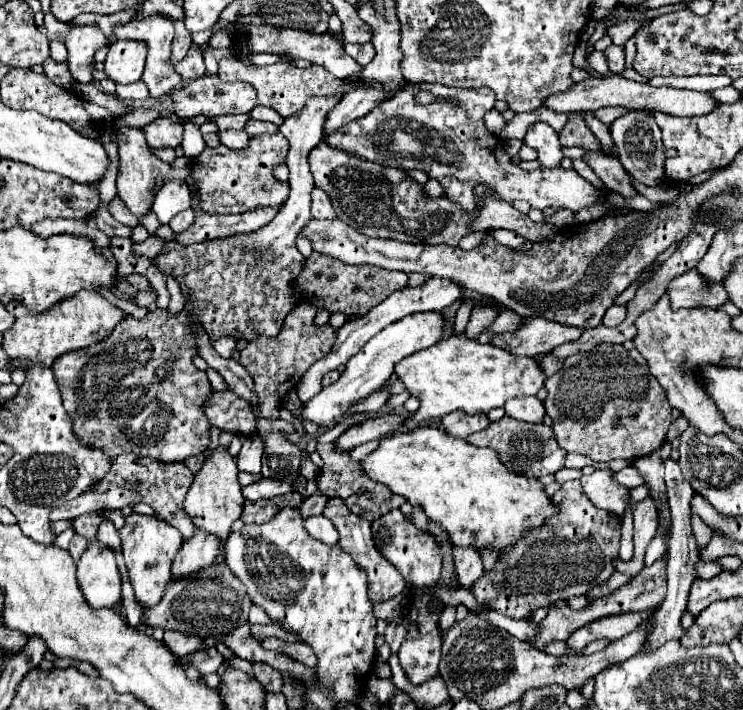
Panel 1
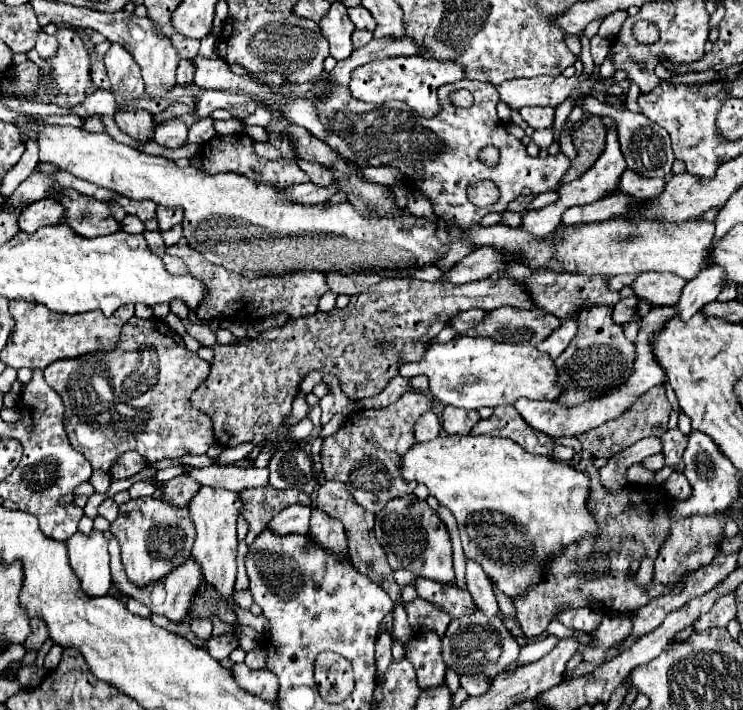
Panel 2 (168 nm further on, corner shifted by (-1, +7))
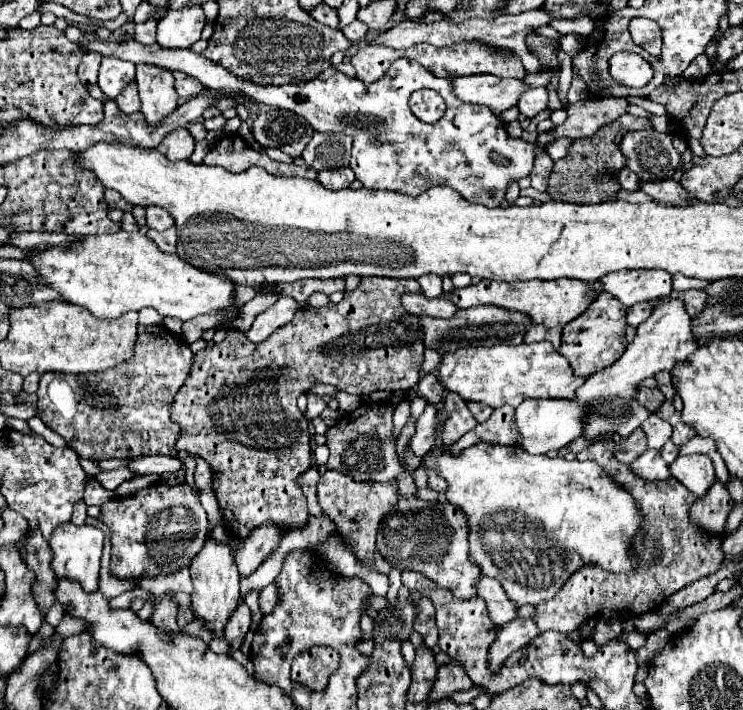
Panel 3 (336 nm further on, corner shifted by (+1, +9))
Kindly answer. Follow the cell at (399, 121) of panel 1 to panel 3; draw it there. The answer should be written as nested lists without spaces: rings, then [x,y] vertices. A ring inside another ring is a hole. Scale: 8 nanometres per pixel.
[[[87,40],[81,44],[81,48],[85,52],[99,52],[103,56],[117,56],[121,60],[129,60],[133,64],[145,62],[145,64],[155,64],[167,70],[181,70],[193,78],[197,78],[199,82],[203,82],[203,86],[207,90],[215,90],[215,92],[237,92],[257,104],[265,104],[265,106],[273,106],[273,108],[281,108],[281,110],[289,110],[299,114],[301,118],[305,118],[311,128],[315,132],[341,132],[353,138],[353,148],[351,148],[351,168],[357,176],[357,180],[365,186],[365,188],[373,188],[373,190],[393,190],[393,192],[401,192],[407,196],[419,196],[423,194],[423,190],[429,190],[431,186],[449,186],[453,190],[457,190],[463,198],[467,198],[469,202],[475,204],[483,204],[483,206],[501,206],[501,202],[505,200],[505,192],[507,186],[523,176],[531,174],[533,162],[535,162],[535,150],[537,150],[537,142],[525,142],[521,138],[513,138],[507,134],[507,130],[503,128],[503,122],[491,114],[491,110],[487,110],[487,106],[479,106],[479,104],[465,104],[459,102],[459,98],[455,98],[455,92],[451,90],[451,80],[447,78],[437,78],[431,72],[427,72],[423,66],[419,66],[417,62],[411,60],[397,60],[391,64],[391,68],[387,70],[387,74],[371,84],[365,86],[363,82],[359,82],[357,78],[351,78],[343,72],[339,72],[337,68],[329,66],[325,72],[321,72],[315,80],[305,82],[305,84],[283,84],[283,86],[259,86],[251,80],[243,80],[235,74],[231,74],[227,68],[219,66],[217,62],[209,62],[207,58],[201,58],[201,54],[193,52],[191,48],[187,50],[163,50],[157,44],[153,46],[143,46],[135,40],[129,42],[107,42],[107,40]],[[419,88],[431,88],[437,90],[445,104],[447,104],[447,112],[445,116],[435,122],[435,124],[425,124],[419,118],[413,116],[411,108],[409,108],[409,96],[413,90]],[[491,152],[499,152],[503,154],[509,164],[507,166],[497,166],[493,164],[493,160],[489,158]],[[495,188],[495,196],[487,196],[487,190]]]

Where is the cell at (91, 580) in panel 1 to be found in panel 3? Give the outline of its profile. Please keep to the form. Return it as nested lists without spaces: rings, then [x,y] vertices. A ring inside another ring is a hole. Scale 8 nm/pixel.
[[[71,522],[57,526],[49,546],[53,550],[53,570],[57,576],[65,576],[71,580],[79,580],[85,592],[99,590],[99,564],[101,564],[101,550],[103,550],[103,532],[95,526],[75,526]]]

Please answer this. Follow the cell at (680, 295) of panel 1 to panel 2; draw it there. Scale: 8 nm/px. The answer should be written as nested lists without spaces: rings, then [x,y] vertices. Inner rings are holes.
[[[645,272],[631,282],[635,296],[639,300],[649,302],[651,306],[675,304],[681,296],[683,286],[685,286],[685,280],[669,272]]]

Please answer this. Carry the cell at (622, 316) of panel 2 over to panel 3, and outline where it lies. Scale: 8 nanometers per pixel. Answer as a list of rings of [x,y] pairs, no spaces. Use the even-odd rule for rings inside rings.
[[[639,302],[635,306],[629,306],[627,308],[627,324],[637,328],[651,314],[651,308],[653,308],[651,302]]]

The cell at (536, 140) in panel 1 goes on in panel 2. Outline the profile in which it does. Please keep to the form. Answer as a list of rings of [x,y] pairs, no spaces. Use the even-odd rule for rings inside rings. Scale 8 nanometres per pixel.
[[[539,106],[539,108],[521,108],[519,114],[533,128],[549,128],[553,124],[553,118],[555,118],[555,110],[553,108],[545,108],[545,106]]]

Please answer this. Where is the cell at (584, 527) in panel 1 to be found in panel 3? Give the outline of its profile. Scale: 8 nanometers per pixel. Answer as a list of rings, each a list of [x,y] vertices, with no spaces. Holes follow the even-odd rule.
[[[599,440],[579,452],[577,458],[595,460],[617,484],[625,486],[625,490],[635,498],[639,510],[643,510],[643,526],[635,534],[635,544],[631,542],[631,550],[637,556],[637,568],[627,574],[611,574],[609,570],[599,570],[597,566],[583,566],[583,570],[577,570],[561,586],[553,600],[535,606],[535,614],[531,618],[537,622],[539,632],[577,630],[593,616],[601,616],[603,620],[627,620],[635,614],[635,618],[639,618],[649,610],[657,610],[671,594],[717,572],[721,566],[721,538],[707,536],[689,524],[689,506],[695,502],[695,496],[675,478],[649,482],[633,476],[627,464],[613,458],[613,448],[613,440]]]

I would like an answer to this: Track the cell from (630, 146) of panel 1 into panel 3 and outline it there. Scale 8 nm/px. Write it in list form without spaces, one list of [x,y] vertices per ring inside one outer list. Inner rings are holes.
[[[635,130],[627,132],[621,142],[621,152],[627,160],[627,168],[633,170],[639,180],[665,180],[679,168],[679,154],[671,144],[671,134],[657,130]]]

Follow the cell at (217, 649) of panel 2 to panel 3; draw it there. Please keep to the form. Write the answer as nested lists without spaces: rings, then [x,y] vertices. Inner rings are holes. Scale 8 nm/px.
[[[239,604],[235,614],[231,614],[229,622],[227,622],[227,628],[223,630],[223,640],[225,642],[233,642],[237,638],[243,638],[249,630],[249,624],[251,624],[251,614],[249,614],[249,608],[247,604]]]

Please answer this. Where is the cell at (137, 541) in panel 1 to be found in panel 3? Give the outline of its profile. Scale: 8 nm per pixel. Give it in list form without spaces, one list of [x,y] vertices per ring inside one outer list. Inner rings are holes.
[[[147,486],[133,496],[113,498],[101,508],[101,522],[111,528],[111,574],[115,578],[155,578],[187,566],[203,548],[209,520],[199,496],[187,486]]]

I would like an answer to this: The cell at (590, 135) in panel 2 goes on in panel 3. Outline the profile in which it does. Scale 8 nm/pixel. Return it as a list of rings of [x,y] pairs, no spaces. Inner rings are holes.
[[[623,114],[623,118],[617,118],[615,122],[611,122],[611,126],[603,126],[603,130],[599,130],[595,136],[575,140],[569,148],[567,158],[557,160],[553,166],[553,172],[549,178],[549,188],[547,188],[551,198],[561,200],[561,202],[577,202],[577,204],[607,202],[619,190],[619,184],[609,178],[603,178],[603,172],[619,170],[625,166],[625,158],[615,144],[615,136],[619,132],[631,132],[631,130],[641,130],[641,128],[651,128],[647,118]]]

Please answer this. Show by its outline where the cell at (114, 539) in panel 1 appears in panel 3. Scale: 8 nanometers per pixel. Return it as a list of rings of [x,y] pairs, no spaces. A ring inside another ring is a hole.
[[[89,478],[87,490],[85,490],[85,496],[83,496],[83,502],[85,502],[87,506],[99,506],[99,508],[101,508],[101,506],[105,506],[107,500],[111,500],[111,498],[113,498],[113,492],[101,488],[93,478]]]

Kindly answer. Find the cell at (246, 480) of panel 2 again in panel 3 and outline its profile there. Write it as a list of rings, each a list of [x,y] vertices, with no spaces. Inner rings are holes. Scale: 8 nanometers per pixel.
[[[141,456],[129,462],[133,474],[175,474],[183,470],[183,462],[177,456]]]

